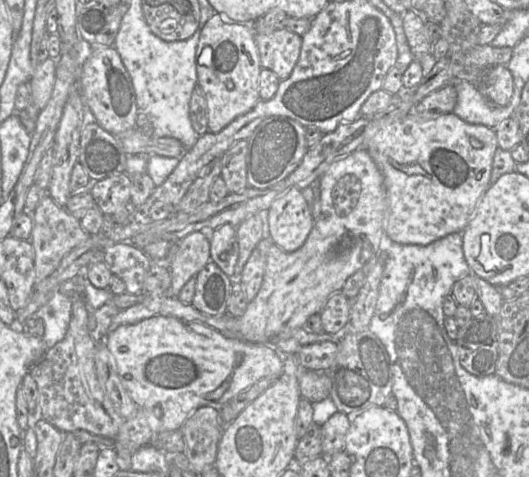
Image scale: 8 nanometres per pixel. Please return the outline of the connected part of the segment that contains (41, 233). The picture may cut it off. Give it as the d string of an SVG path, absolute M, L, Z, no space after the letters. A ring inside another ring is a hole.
M44 195L33 213L29 213L32 218L32 232L30 241L35 251L35 285L51 275L59 266L62 259L72 249L85 242L91 234L86 232L80 220L69 213L65 207L60 207L49 195Z

